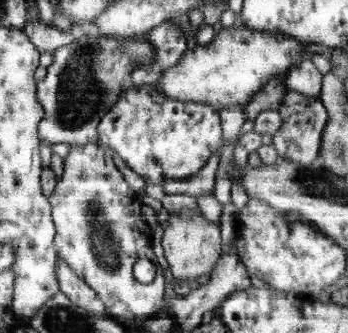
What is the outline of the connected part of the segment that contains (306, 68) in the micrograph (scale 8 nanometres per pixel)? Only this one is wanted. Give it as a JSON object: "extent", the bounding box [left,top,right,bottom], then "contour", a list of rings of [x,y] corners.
{"extent":[284,57,322,97],"contour":[[[306,57],[304,61],[300,61],[298,65],[294,67],[288,67],[288,71],[284,73],[286,77],[286,89],[292,89],[296,93],[302,93],[302,95],[310,95],[310,97],[320,97],[320,91],[322,91],[322,77],[312,61]]]}

